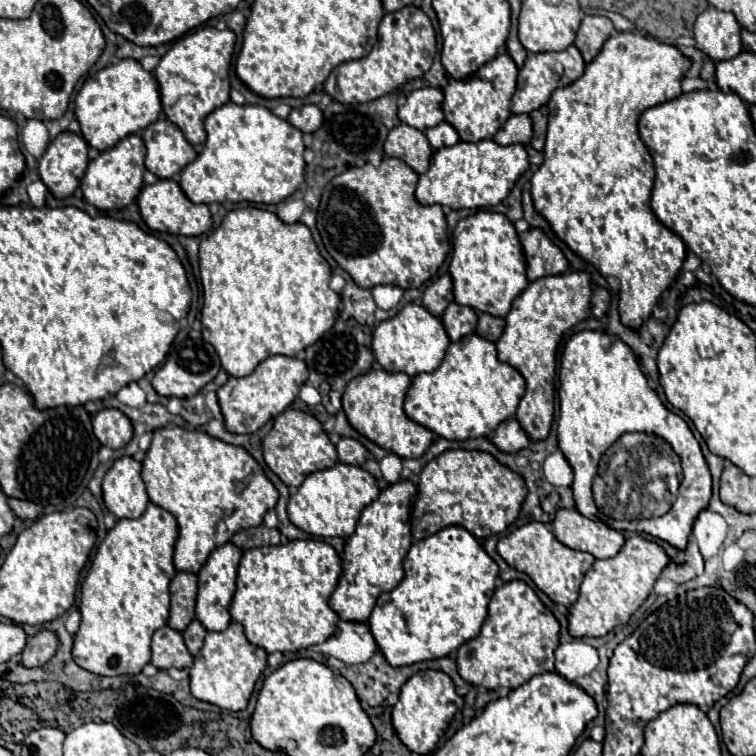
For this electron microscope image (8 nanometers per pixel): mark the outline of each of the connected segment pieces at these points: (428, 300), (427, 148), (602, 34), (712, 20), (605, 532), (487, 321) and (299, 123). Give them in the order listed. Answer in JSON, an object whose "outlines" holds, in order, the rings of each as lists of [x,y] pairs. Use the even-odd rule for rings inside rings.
{"outlines":[[[[449,274],[437,278],[423,292],[423,306],[435,316],[441,316],[451,302],[453,302],[453,280]]],[[[399,124],[389,132],[385,140],[385,154],[407,162],[417,174],[423,174],[429,168],[433,148],[421,130]]],[[[585,16],[575,38],[575,46],[581,50],[583,60],[589,64],[599,52],[605,40],[613,34],[613,24],[607,16]]],[[[709,6],[695,20],[697,48],[711,60],[721,62],[741,52],[741,26],[731,12],[721,12]]],[[[559,508],[551,522],[551,530],[561,544],[589,552],[595,558],[611,558],[625,544],[625,536],[621,532],[609,528],[601,520],[585,518],[575,508]]],[[[479,314],[479,324],[477,324],[479,336],[483,336],[491,342],[497,342],[499,336],[503,334],[503,328],[505,328],[503,318],[497,318],[497,316],[491,316],[491,314]]],[[[305,104],[305,106],[293,108],[287,120],[293,126],[297,126],[301,132],[315,132],[323,122],[323,112],[315,104]]]]}

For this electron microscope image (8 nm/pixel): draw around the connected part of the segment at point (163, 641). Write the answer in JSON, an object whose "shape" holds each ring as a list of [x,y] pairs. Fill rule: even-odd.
{"shape":[[[163,626],[153,634],[151,650],[153,650],[151,664],[155,664],[161,670],[193,666],[193,656],[189,654],[181,632],[169,626]]]}

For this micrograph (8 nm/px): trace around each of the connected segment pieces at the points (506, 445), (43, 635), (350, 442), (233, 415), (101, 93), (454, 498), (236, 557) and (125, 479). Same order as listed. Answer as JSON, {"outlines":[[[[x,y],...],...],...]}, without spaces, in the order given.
{"outlines":[[[[509,418],[497,426],[495,436],[493,436],[493,444],[503,452],[513,454],[513,452],[519,452],[521,448],[527,448],[531,444],[531,438],[521,428],[517,418]]],[[[51,630],[37,632],[33,638],[27,640],[27,646],[23,650],[23,666],[27,668],[43,666],[49,658],[53,658],[53,654],[57,652],[57,646],[59,646],[59,640]]],[[[341,438],[341,442],[337,444],[337,454],[339,462],[351,466],[361,466],[367,460],[367,448],[355,438]]],[[[269,356],[257,366],[253,374],[243,378],[229,376],[229,380],[217,390],[227,430],[235,434],[249,434],[259,430],[267,420],[279,416],[297,398],[299,388],[305,384],[307,376],[307,364],[291,356]]],[[[133,58],[119,60],[119,64],[111,64],[85,80],[79,94],[75,96],[75,116],[81,124],[81,134],[91,148],[97,148],[101,152],[107,148],[113,148],[121,138],[125,138],[127,134],[137,134],[145,130],[149,124],[153,124],[161,116],[161,94],[159,94],[157,78],[153,76],[153,72],[143,70],[141,62]]],[[[447,450],[439,454],[421,470],[417,486],[419,494],[413,506],[413,536],[419,540],[455,524],[467,528],[481,540],[499,534],[517,520],[527,496],[523,476],[481,450]]],[[[227,542],[225,546],[219,546],[209,554],[205,566],[199,570],[199,594],[197,594],[197,618],[207,630],[225,630],[231,622],[229,616],[229,604],[235,594],[235,578],[237,578],[237,566],[241,560],[243,550],[235,544]]],[[[121,456],[113,462],[103,478],[103,502],[117,518],[139,518],[145,512],[149,496],[141,478],[141,462],[137,462],[133,456]]]]}

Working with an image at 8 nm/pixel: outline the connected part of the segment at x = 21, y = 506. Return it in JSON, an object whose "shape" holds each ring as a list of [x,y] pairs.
{"shape":[[[9,498],[9,506],[15,512],[15,516],[19,516],[23,520],[35,520],[39,516],[39,512],[41,512],[35,502],[19,500],[19,498]]]}

